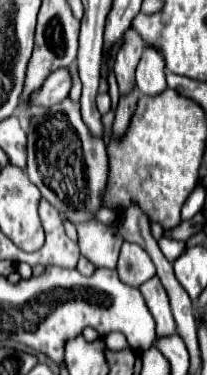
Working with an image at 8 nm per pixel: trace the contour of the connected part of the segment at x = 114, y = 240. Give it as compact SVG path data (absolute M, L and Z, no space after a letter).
M101 221L77 223L75 227L79 233L81 255L85 255L95 267L115 269L123 243L123 237L117 227L107 227Z

